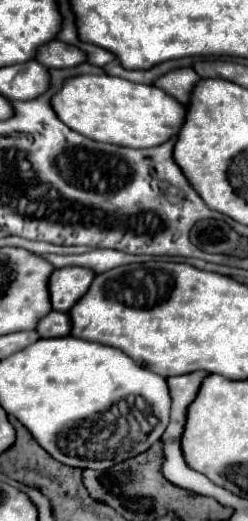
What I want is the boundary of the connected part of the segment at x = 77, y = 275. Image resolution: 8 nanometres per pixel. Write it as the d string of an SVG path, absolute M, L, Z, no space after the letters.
M60 268L54 270L50 276L50 300L52 300L53 310L68 312L72 306L88 292L92 280L96 278L96 272L88 272L88 268Z

